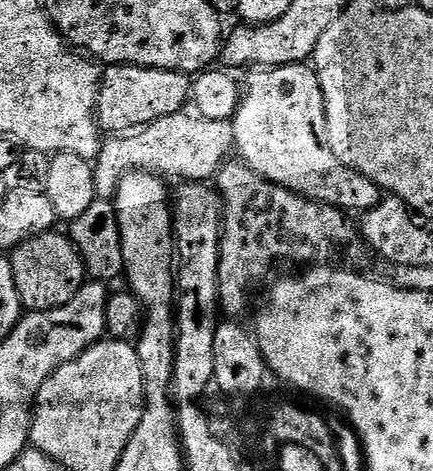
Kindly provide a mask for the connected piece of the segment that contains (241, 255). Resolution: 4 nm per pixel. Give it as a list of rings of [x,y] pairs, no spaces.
[[[230,158],[223,163],[222,167],[219,169],[216,177],[216,191],[219,196],[222,197],[222,237],[220,238],[220,266],[218,267],[218,306],[219,309],[227,317],[230,318],[242,318],[242,315],[250,308],[250,295],[254,292],[254,287],[265,278],[270,272],[270,267],[273,264],[302,264],[298,266],[318,266],[326,260],[330,255],[333,254],[334,248],[338,248],[341,244],[350,244],[356,240],[356,224],[354,224],[347,213],[341,212],[338,208],[333,208],[327,204],[322,204],[319,200],[309,200],[304,198],[300,194],[296,194],[292,190],[288,190],[284,186],[279,184],[273,184],[265,180],[260,174],[256,174],[252,171],[247,164],[242,163],[241,159]]]

